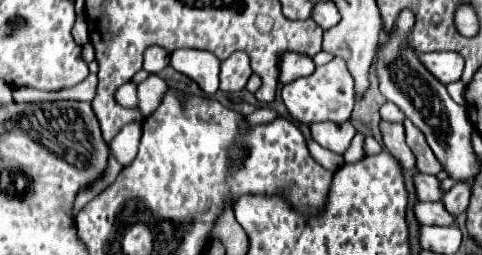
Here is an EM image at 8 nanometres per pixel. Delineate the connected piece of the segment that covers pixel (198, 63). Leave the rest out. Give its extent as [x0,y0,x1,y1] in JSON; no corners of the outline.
[170,50,220,96]

